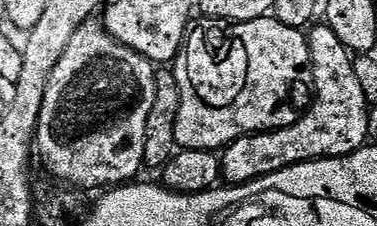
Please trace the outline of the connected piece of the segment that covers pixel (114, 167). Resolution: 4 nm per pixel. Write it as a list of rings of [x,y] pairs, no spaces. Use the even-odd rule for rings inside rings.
[[[98,19],[87,20],[65,48],[61,62],[51,75],[39,119],[37,156],[43,159],[56,181],[75,190],[110,190],[134,181],[145,165],[145,134],[149,126],[149,110],[153,110],[156,65],[137,54],[129,46],[117,42]]]

